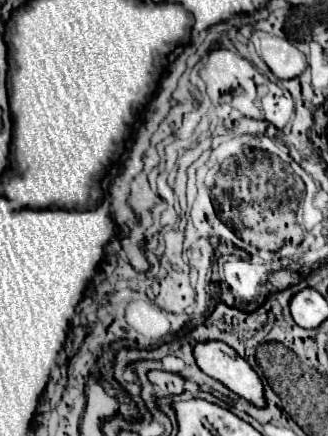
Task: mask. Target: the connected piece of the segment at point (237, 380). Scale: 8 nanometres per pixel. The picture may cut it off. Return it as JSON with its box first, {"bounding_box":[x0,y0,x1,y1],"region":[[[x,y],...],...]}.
{"bounding_box":[193,341,265,407],"region":[[[203,341],[193,347],[193,357],[203,373],[221,381],[233,393],[257,407],[265,405],[263,385],[251,365],[223,341]]]}

